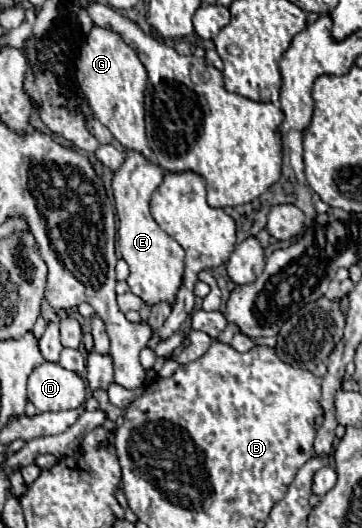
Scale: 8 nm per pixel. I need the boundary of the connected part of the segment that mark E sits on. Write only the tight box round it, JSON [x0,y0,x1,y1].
[112,152,184,306]

